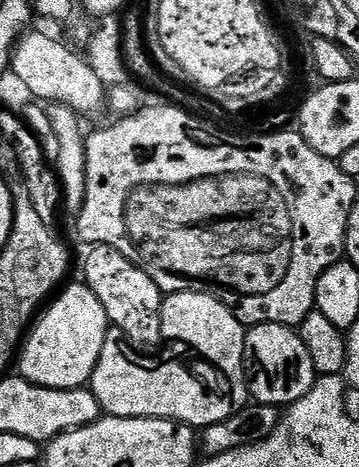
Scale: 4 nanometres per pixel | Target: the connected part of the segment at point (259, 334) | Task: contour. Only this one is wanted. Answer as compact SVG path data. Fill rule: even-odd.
M263 323L247 328L244 337L244 374L248 377L249 396L257 403L291 405L297 403L317 381L314 361L306 353L299 334L291 327Z

